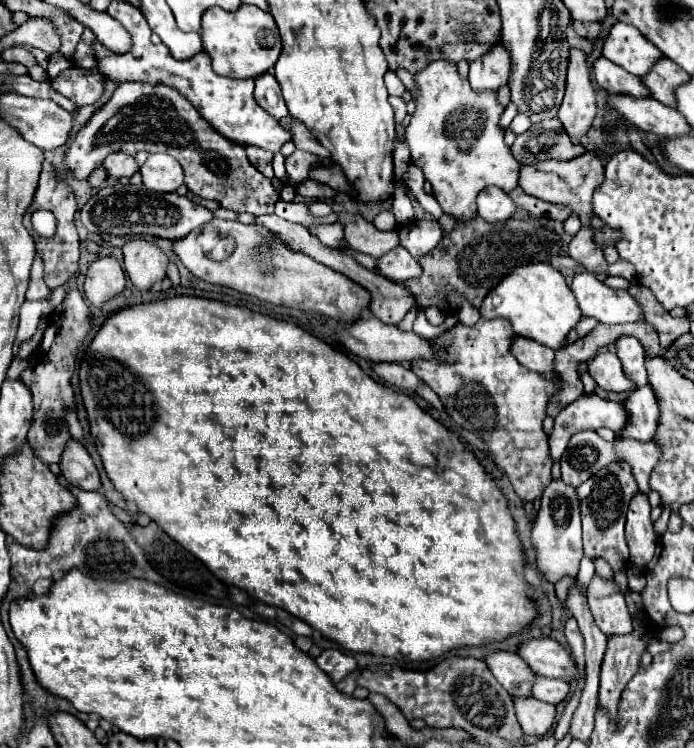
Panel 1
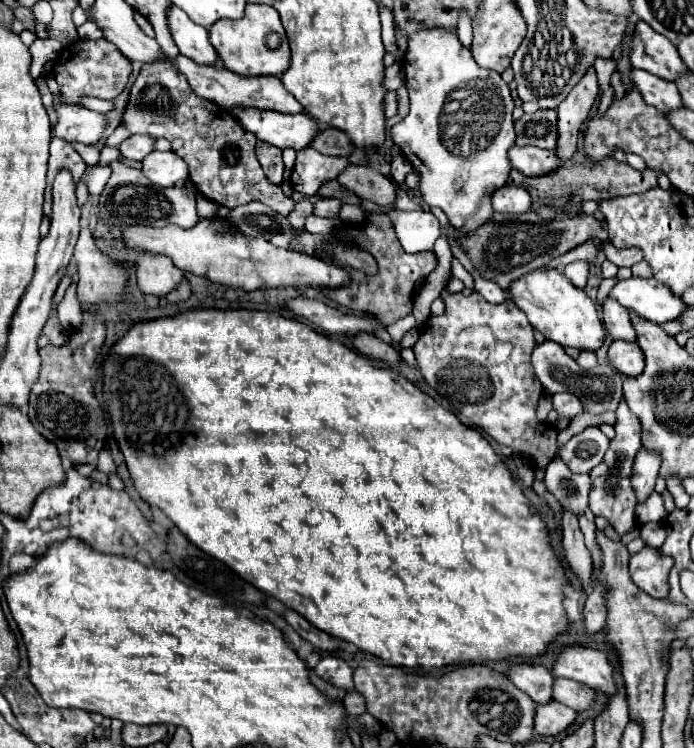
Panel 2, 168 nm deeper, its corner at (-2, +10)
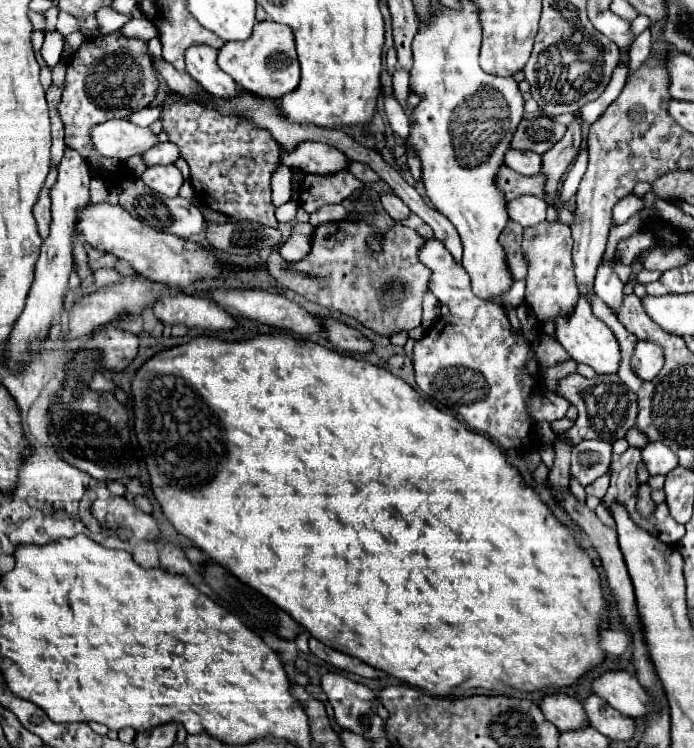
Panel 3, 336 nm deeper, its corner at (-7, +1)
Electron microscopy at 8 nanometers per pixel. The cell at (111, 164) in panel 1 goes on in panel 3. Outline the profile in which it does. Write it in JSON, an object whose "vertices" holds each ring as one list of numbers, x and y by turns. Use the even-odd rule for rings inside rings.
{"vertices":[[158,142,158,146,152,146,150,150,146,150,146,154,142,154,146,166,152,164,174,164,176,158,180,158,178,146,174,146,172,142]]}

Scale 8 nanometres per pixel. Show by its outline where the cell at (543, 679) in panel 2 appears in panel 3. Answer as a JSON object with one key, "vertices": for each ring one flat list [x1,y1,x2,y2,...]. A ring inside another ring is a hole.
{"vertices":[[562,692,546,694,540,700,540,710,546,716,546,720,550,720,560,732,576,730,588,724,582,702]]}

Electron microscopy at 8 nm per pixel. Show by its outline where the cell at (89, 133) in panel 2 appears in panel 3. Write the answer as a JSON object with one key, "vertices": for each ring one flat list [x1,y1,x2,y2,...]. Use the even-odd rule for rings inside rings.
{"vertices":[[110,120,90,128,90,140,94,150,106,158,126,160,134,154,142,154,152,148,158,138,150,128,140,128,128,120]]}

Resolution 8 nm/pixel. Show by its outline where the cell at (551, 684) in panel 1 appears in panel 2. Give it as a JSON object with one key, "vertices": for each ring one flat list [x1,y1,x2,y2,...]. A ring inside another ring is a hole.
{"vertices":[[557,679,557,685,553,685,553,697,555,701,575,709,575,711,587,711,595,701,595,691,587,685,581,685,577,681,569,679]]}

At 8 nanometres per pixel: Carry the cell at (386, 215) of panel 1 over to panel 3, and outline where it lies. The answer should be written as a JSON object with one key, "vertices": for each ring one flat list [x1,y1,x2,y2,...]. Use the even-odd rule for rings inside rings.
{"vertices":[[388,192,388,194,382,194,380,196,380,202,382,202,382,206,384,206,384,210,398,222,398,220,404,220,408,214,410,214,410,210,408,210,408,206,396,196,396,194,392,194,392,192]]}

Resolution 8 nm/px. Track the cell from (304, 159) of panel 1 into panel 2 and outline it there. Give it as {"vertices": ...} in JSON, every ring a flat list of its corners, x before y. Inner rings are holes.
{"vertices":[[305,149,305,153,297,153,297,161,291,173,293,189,313,197,319,193,319,187,325,181,333,181,339,173,349,165,347,157,325,157,315,149]]}

